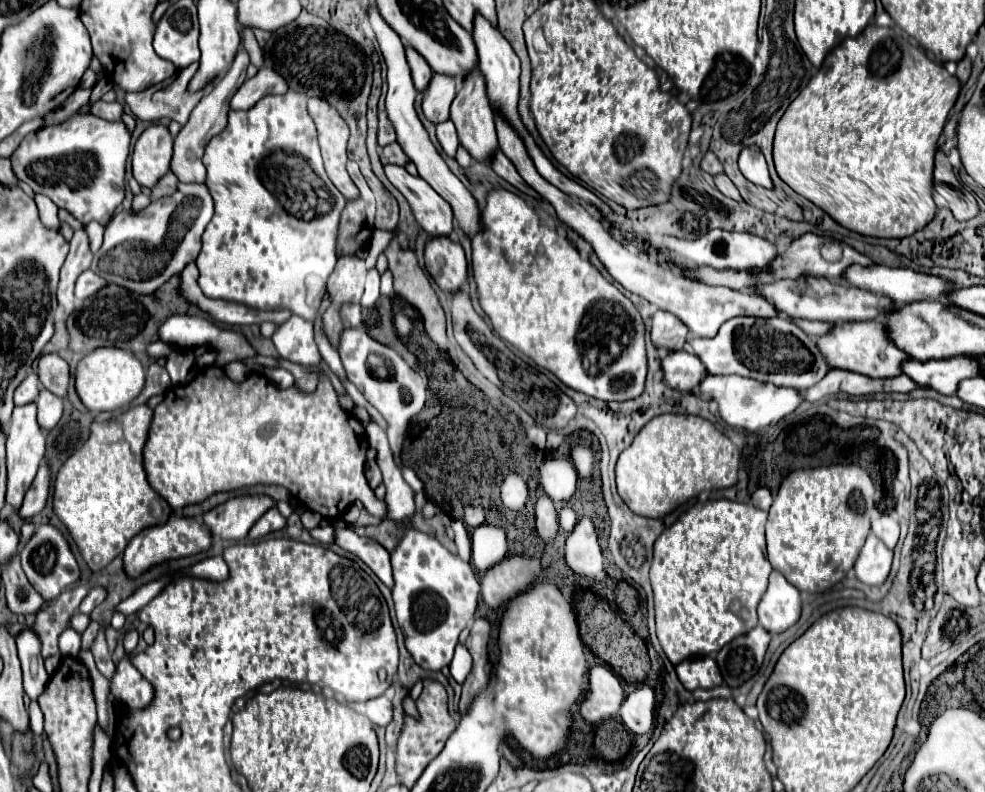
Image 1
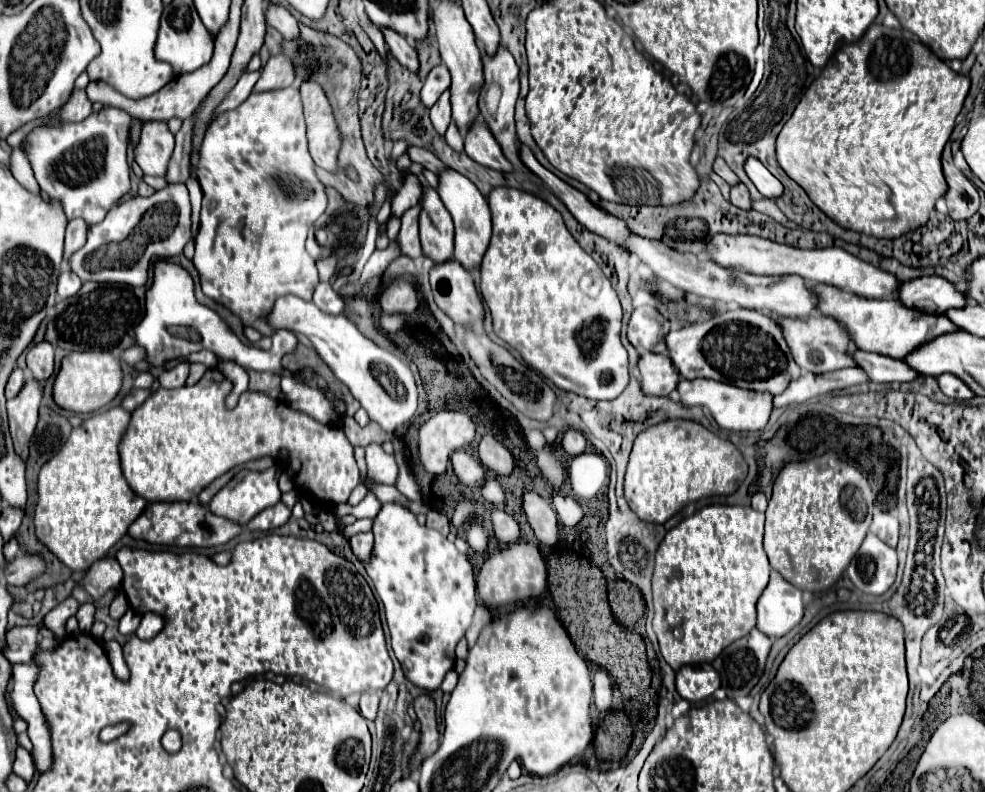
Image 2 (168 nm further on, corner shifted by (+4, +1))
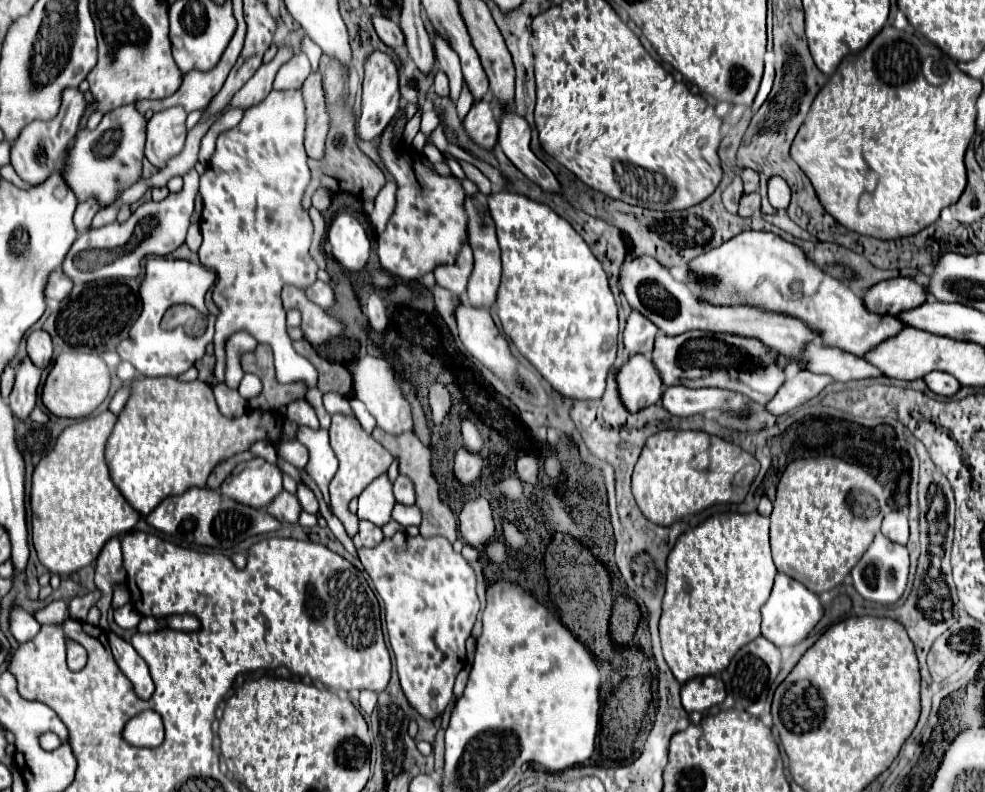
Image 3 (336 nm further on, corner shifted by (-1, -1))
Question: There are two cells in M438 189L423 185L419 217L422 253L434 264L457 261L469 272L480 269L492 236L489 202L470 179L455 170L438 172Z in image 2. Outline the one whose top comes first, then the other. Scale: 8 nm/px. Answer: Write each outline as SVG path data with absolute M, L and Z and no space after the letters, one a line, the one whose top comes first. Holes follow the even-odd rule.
M455 170L438 172L438 194L454 223L454 261L469 272L480 269L492 236L492 214L489 202L470 179Z
M423 185L419 217L422 253L434 264L454 260L454 223L438 191Z

